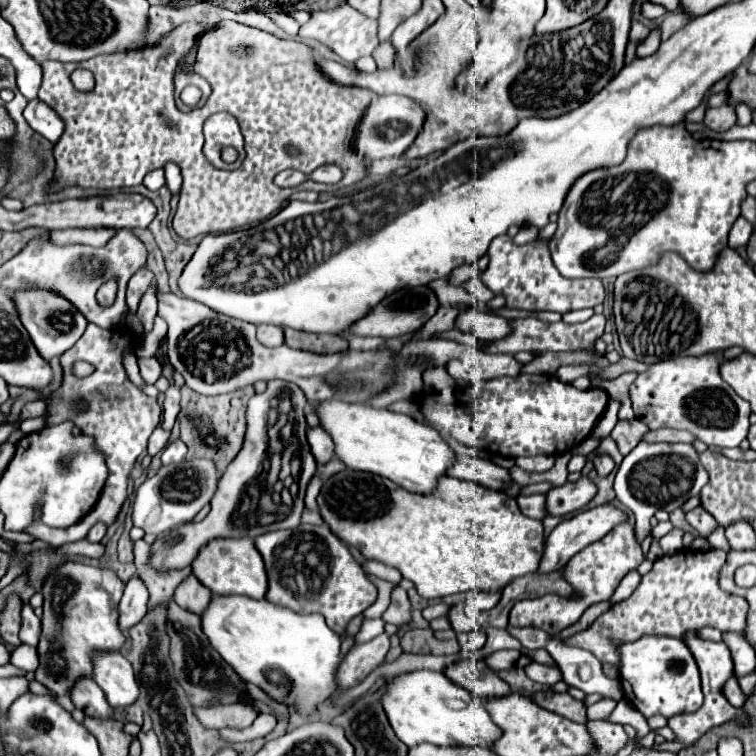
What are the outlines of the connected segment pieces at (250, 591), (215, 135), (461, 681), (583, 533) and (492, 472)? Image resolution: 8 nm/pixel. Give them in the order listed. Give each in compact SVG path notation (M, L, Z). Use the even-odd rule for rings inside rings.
M249 537L241 539L213 539L197 553L195 561L191 563L193 575L211 589L215 595L247 595L253 599L265 597L267 591L267 575L263 567L263 559Z
M217 113L211 115L209 121L205 123L205 155L207 159L219 167L219 169L237 169L239 163L245 159L245 151L243 151L243 135L239 131L237 123L231 123L231 115L229 113ZM223 147L233 147L239 157L235 163L225 163L219 155Z
M461 659L443 671L453 683L465 687L475 697L501 697L509 693L509 685L497 677L483 661Z
M601 505L601 507L595 507L595 509L581 511L581 513L577 513L573 519L559 523L559 525L551 531L551 535L547 537L547 541L545 541L545 551L543 551L543 557L541 557L541 561L539 561L537 573L553 573L553 571L561 569L575 553L579 553L583 547L599 541L599 539L605 537L617 523L623 523L623 521L627 521L625 513L621 513L621 511L615 509L613 505Z
M457 455L453 467L447 469L447 475L455 477L455 479L473 481L473 483L485 485L485 487L495 489L495 491L503 491L505 487L511 485L507 469L493 465L487 459L469 457L469 455Z

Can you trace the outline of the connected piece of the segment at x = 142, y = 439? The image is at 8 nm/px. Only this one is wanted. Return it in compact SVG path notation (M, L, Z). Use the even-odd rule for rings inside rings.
M87 325L85 333L81 335L81 339L61 355L61 369L63 369L63 383L59 389L55 389L47 399L47 409L45 409L45 427L51 427L55 423L61 423L65 419L71 419L81 433L95 437L95 445L99 451L105 453L105 463L107 463L107 483L105 489L97 501L97 505L73 527L69 529L51 529L39 520L40 510L35 511L34 522L23 529L23 533L29 533L33 539L37 541L45 541L53 547L61 547L63 543L73 543L83 539L89 529L103 521L103 523L113 523L123 501L127 499L127 477L137 461L137 457L147 449L147 441L149 435L153 433L153 429L161 423L161 409L157 405L157 399L147 397L143 391L137 391L137 387L129 381L125 367L123 367L123 355L127 351L135 351L139 337L127 327L115 327L115 329L101 329L97 325ZM73 361L87 361L95 367L95 371L85 377L85 379L77 379L71 375L71 365ZM75 399L85 399L89 403L89 409L85 413L77 413L71 405Z

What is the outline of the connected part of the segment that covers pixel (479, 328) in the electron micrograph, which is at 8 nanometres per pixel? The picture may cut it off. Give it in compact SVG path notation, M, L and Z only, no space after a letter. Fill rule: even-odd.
M467 309L455 319L455 329L475 335L479 341L495 341L509 335L509 319Z

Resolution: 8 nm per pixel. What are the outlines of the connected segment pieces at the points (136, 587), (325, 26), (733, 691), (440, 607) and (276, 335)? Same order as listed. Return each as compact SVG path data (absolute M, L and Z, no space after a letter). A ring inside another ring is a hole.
M133 577L127 583L123 599L119 603L119 619L117 621L119 621L121 631L129 631L133 625L137 625L143 619L143 615L147 613L147 599L149 599L147 587L137 577Z
M341 3L333 9L325 9L325 11L311 11L309 21L299 27L299 37L321 41L323 45L331 47L343 61L349 61L349 63L355 63L363 55L371 55L379 43L377 21L361 15L347 3Z
M729 679L725 685L723 685L723 695L725 699L733 705L733 707L741 707L745 703L745 695L741 695L741 689L737 687L737 681L735 679Z
M437 603L437 605L425 607L425 609L423 609L423 617L425 617L427 621L431 621L431 619L437 619L437 617L447 615L447 611L449 611L449 607L447 607L445 603Z
M257 325L257 339L265 347L283 345L283 329L277 325Z

